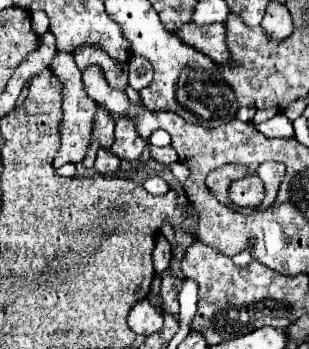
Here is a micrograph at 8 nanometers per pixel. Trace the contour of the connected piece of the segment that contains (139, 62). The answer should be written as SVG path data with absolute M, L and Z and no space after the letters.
M132 56L130 58L130 86L134 90L142 90L152 82L152 66L146 58L142 56Z

